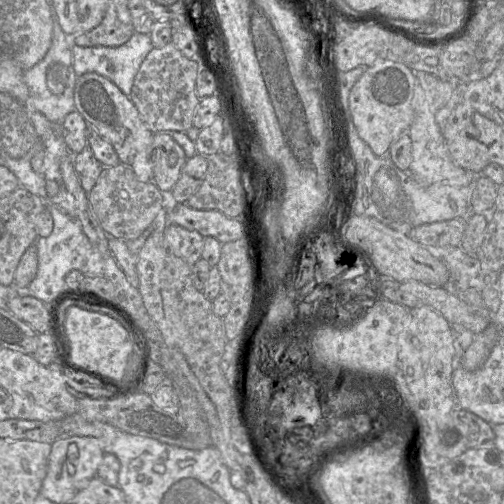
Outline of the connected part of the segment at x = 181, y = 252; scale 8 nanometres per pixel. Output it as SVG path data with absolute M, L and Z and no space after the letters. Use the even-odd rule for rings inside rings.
M167 224L164 235L172 253L190 265L202 258L205 237L199 232L176 224Z

